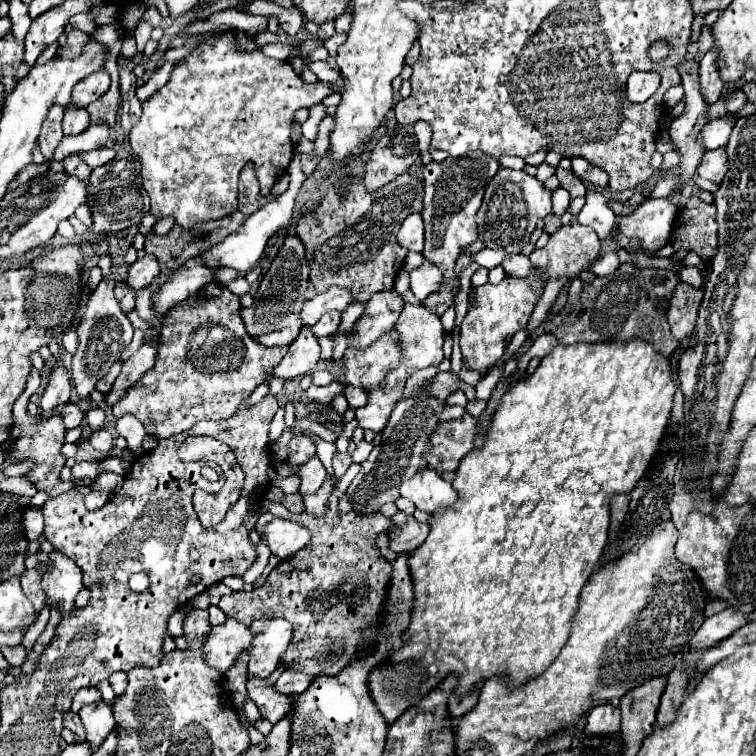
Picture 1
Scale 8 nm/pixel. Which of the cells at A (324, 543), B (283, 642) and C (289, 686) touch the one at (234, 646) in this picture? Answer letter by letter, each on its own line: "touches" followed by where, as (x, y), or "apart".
A: touches (239, 621)
B: touches (252, 639)
C: apart

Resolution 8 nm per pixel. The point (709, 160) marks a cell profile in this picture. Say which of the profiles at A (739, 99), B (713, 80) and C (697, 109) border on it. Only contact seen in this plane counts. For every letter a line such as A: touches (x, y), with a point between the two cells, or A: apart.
A: apart
B: apart
C: touches (698, 163)

